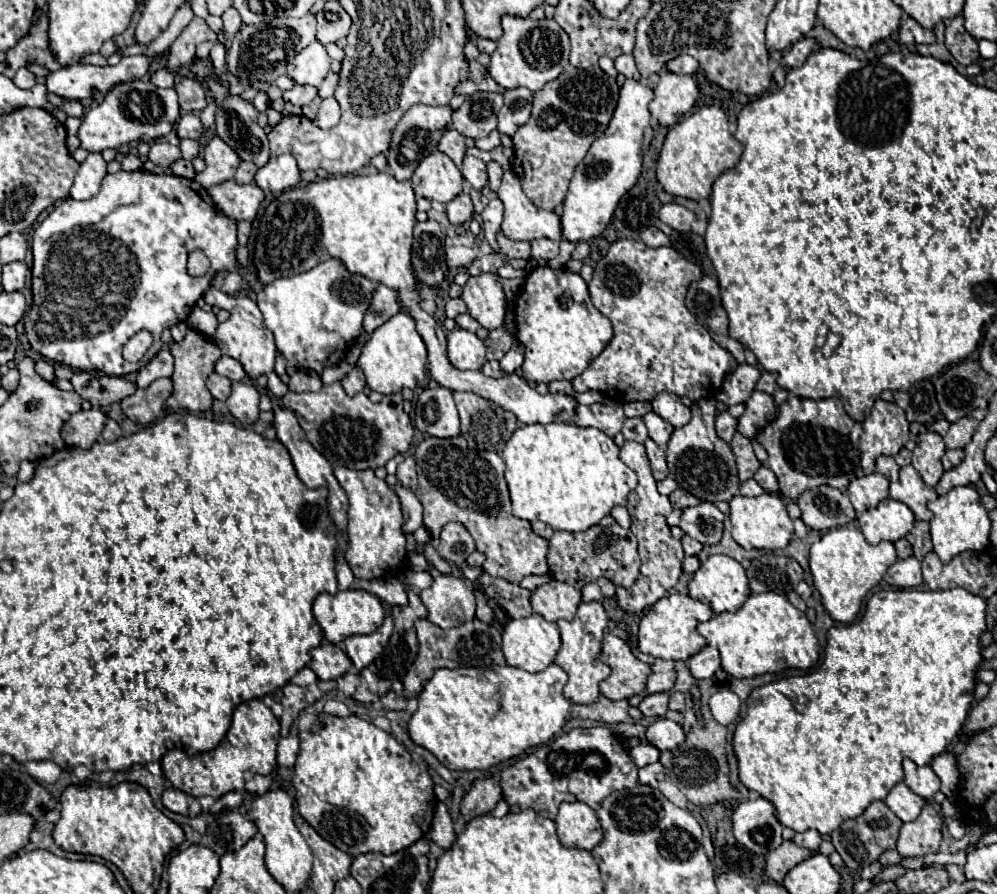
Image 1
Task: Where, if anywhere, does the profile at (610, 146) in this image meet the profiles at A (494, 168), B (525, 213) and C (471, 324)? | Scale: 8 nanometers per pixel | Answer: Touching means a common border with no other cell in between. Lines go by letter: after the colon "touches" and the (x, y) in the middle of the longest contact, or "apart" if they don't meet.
A: apart
B: touches (561, 226)
C: apart

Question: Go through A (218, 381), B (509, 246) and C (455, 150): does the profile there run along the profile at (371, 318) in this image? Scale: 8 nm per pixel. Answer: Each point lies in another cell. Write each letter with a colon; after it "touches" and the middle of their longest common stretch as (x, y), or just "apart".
A: apart
B: apart
C: apart

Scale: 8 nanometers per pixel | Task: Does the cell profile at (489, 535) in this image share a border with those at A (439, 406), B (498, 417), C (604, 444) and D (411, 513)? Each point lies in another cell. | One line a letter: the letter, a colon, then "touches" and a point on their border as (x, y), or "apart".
A: touches (441, 437)
B: touches (474, 447)
C: touches (509, 493)
D: touches (421, 504)

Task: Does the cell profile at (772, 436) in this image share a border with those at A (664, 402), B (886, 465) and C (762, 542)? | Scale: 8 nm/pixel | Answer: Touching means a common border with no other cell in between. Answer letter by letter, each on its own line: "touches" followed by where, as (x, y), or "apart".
A: apart
B: touches (878, 457)
C: touches (781, 497)

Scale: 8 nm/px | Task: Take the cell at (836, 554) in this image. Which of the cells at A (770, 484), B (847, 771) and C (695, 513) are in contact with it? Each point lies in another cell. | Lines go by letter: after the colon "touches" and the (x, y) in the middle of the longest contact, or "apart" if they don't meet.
A: apart
B: touches (853, 621)
C: apart

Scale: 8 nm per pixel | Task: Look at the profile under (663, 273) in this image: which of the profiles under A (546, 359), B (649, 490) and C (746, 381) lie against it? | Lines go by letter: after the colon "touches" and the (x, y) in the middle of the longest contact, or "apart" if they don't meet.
A: touches (611, 326)
B: apart
C: touches (724, 380)

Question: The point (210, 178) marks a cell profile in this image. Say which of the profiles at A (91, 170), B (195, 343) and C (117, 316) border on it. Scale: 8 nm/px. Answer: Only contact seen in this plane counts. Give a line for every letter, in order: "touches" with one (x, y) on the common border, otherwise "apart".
A: apart
B: apart
C: touches (200, 183)

